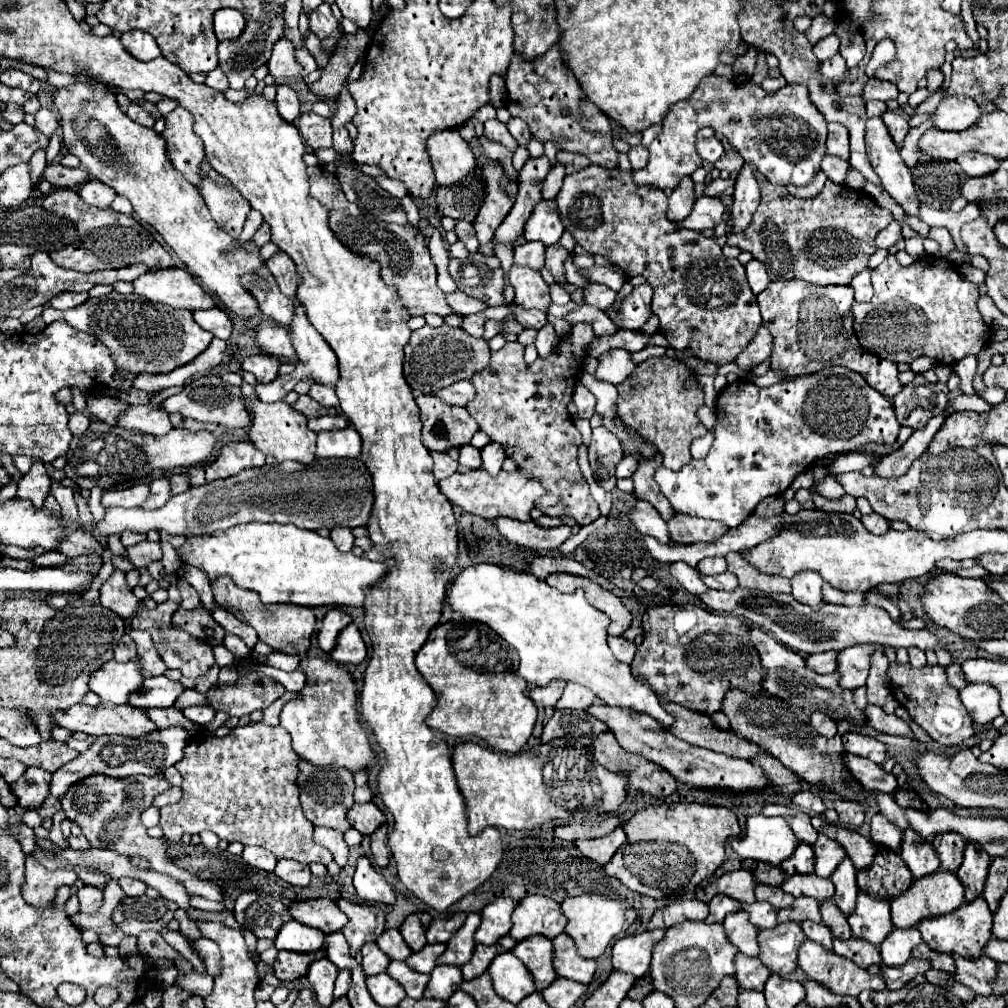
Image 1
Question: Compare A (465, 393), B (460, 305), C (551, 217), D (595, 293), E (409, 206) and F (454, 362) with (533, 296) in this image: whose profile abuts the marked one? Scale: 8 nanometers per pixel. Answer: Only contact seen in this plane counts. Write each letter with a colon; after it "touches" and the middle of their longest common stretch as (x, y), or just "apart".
A: apart
B: apart
C: apart
D: apart
E: apart
F: apart

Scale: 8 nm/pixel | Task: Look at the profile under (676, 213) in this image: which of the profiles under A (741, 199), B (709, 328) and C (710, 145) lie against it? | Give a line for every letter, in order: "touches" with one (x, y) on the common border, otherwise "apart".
A: apart
B: touches (666, 213)
C: apart

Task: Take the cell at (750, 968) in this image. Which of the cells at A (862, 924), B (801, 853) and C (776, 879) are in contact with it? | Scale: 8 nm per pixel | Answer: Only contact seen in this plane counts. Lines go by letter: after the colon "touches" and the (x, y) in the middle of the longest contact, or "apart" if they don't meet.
A: apart
B: apart
C: apart

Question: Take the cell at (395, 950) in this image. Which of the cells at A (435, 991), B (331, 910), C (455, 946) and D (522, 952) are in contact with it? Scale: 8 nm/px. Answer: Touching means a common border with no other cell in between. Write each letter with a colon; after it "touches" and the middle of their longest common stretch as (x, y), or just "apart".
A: apart
B: apart
C: apart
D: apart

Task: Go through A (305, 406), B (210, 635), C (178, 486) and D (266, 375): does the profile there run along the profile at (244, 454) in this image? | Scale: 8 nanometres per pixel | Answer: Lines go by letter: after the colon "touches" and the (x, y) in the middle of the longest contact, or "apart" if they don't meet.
A: apart
B: apart
C: touches (188, 478)
D: apart

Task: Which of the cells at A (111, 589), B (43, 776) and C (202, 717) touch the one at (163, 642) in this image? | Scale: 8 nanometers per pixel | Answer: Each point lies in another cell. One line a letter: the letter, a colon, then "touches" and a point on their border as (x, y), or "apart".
A: touches (135, 613)
B: apart
C: apart

